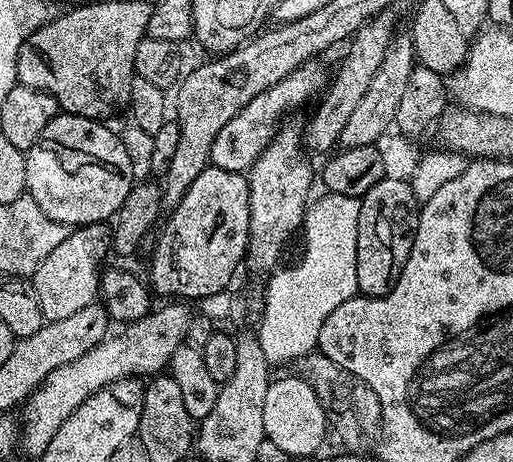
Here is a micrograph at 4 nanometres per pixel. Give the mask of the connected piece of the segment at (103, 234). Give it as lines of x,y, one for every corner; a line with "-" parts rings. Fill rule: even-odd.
87,223
84,227
68,230
65,241
61,241
61,245
57,245
57,249
53,249
53,253
49,253
49,257
45,257
45,261
41,261
41,265
35,270
33,276
37,302
41,304
41,313
46,322
52,323
62,321
65,317
73,317
73,313
81,313
81,309
96,302
99,295
101,272
105,267
103,258
106,257
107,250
110,252
112,247
113,231
107,223

